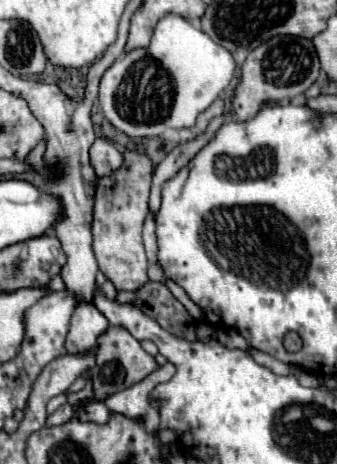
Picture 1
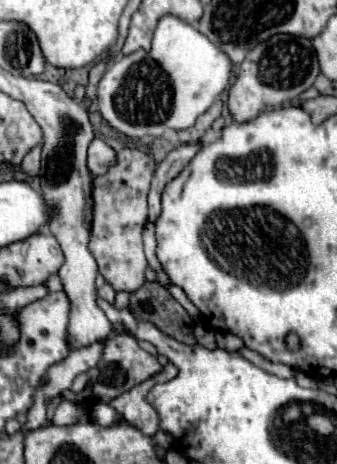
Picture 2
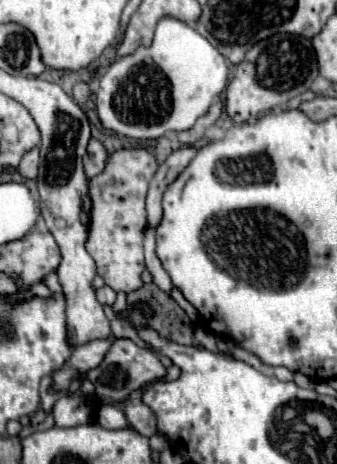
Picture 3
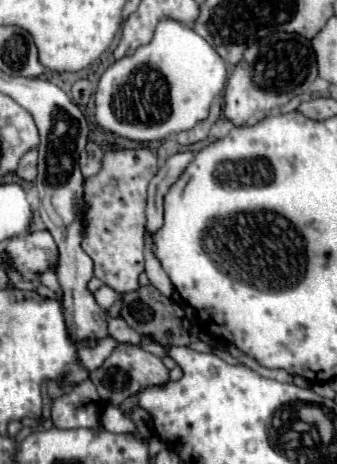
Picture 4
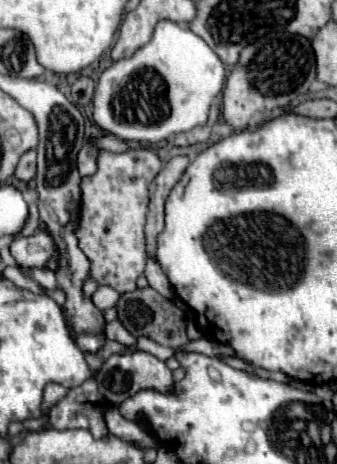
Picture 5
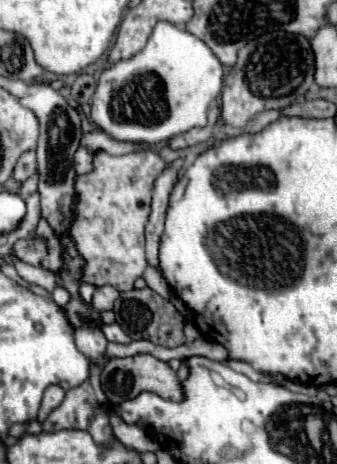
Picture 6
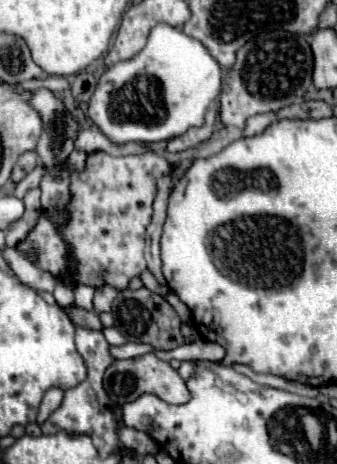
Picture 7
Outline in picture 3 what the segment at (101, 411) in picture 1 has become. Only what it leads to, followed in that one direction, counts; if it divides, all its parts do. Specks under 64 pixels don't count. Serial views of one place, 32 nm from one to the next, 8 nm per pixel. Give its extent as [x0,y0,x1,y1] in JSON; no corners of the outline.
[96,404,132,430]

